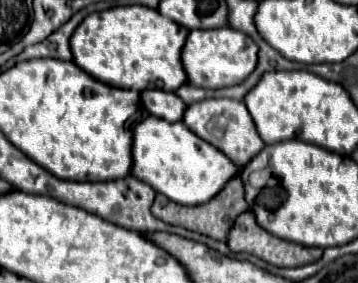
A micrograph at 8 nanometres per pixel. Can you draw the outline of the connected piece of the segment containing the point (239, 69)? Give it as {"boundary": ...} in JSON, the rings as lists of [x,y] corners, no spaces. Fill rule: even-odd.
{"boundary":[[[213,28],[213,30],[191,30],[181,52],[183,68],[187,74],[187,84],[199,88],[225,88],[243,82],[257,64],[257,44],[243,32],[233,28]]]}

